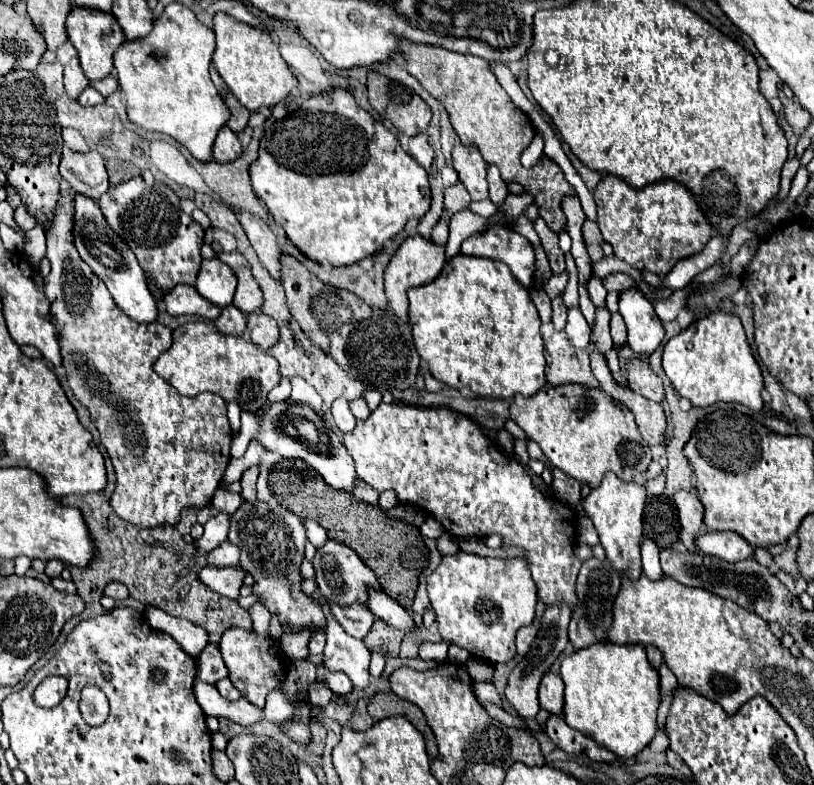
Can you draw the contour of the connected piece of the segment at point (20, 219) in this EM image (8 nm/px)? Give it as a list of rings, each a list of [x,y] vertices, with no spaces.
[[[19,206],[19,208],[15,210],[13,218],[15,218],[15,224],[17,224],[23,232],[25,232],[25,230],[31,230],[31,228],[35,226],[35,218],[25,210],[25,206]]]

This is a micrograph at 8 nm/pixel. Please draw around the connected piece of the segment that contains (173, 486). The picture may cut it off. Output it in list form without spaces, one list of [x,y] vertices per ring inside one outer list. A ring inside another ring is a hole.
[[[63,190],[55,208],[53,226],[47,232],[47,260],[51,262],[51,272],[43,286],[43,292],[51,302],[51,322],[57,328],[63,358],[61,366],[65,368],[75,398],[89,410],[91,420],[101,434],[101,444],[113,462],[117,482],[111,494],[111,508],[115,514],[133,526],[175,526],[183,508],[203,508],[203,504],[207,504],[231,460],[229,448],[233,434],[227,422],[227,404],[223,398],[209,392],[203,392],[197,398],[185,398],[153,372],[159,354],[171,346],[171,328],[159,322],[135,322],[115,306],[105,284],[95,276],[89,264],[81,260],[71,244],[71,226],[73,196],[69,190]]]

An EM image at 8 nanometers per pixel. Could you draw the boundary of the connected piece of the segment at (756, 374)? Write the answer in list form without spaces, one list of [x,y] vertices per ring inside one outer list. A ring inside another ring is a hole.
[[[711,312],[703,318],[695,320],[687,332],[685,338],[679,336],[679,340],[685,340],[681,346],[667,344],[667,350],[663,348],[663,370],[667,378],[671,380],[673,388],[687,400],[691,400],[693,406],[711,406],[715,402],[739,402],[749,406],[751,410],[761,410],[761,390],[763,390],[763,376],[761,368],[757,366],[741,320],[731,312]]]

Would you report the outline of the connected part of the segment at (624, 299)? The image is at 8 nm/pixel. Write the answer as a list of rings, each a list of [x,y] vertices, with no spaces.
[[[637,288],[619,292],[619,314],[627,324],[627,344],[639,354],[651,354],[665,336],[653,304]]]

